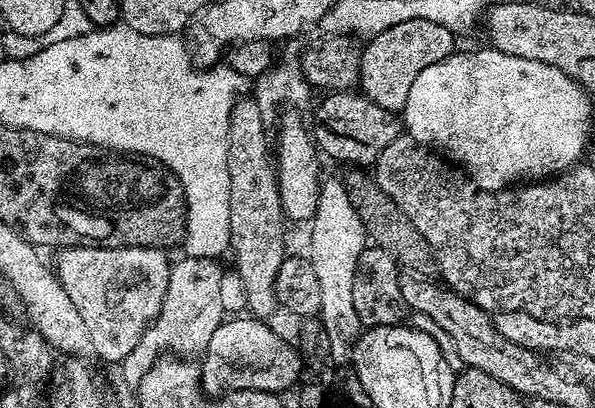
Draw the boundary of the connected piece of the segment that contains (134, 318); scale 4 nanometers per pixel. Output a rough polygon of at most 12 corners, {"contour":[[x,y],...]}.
{"contour":[[73,246],[57,279],[119,365],[162,310],[163,248]]}

